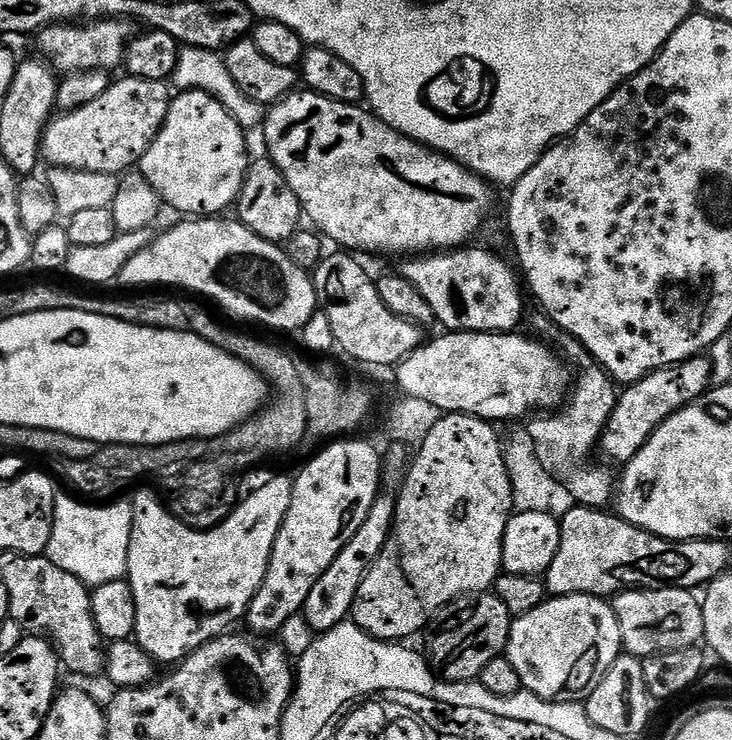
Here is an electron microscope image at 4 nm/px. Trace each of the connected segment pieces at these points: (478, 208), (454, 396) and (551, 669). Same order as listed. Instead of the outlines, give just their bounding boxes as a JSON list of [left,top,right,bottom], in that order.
[[262,90,494,258],[395,330,566,422],[506,596,622,702]]

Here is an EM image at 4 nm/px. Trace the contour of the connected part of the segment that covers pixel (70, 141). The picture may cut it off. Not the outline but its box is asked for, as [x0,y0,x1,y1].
[42,75,173,174]

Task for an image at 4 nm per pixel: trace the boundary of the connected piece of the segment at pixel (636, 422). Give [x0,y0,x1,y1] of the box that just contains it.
[598,354,712,466]

